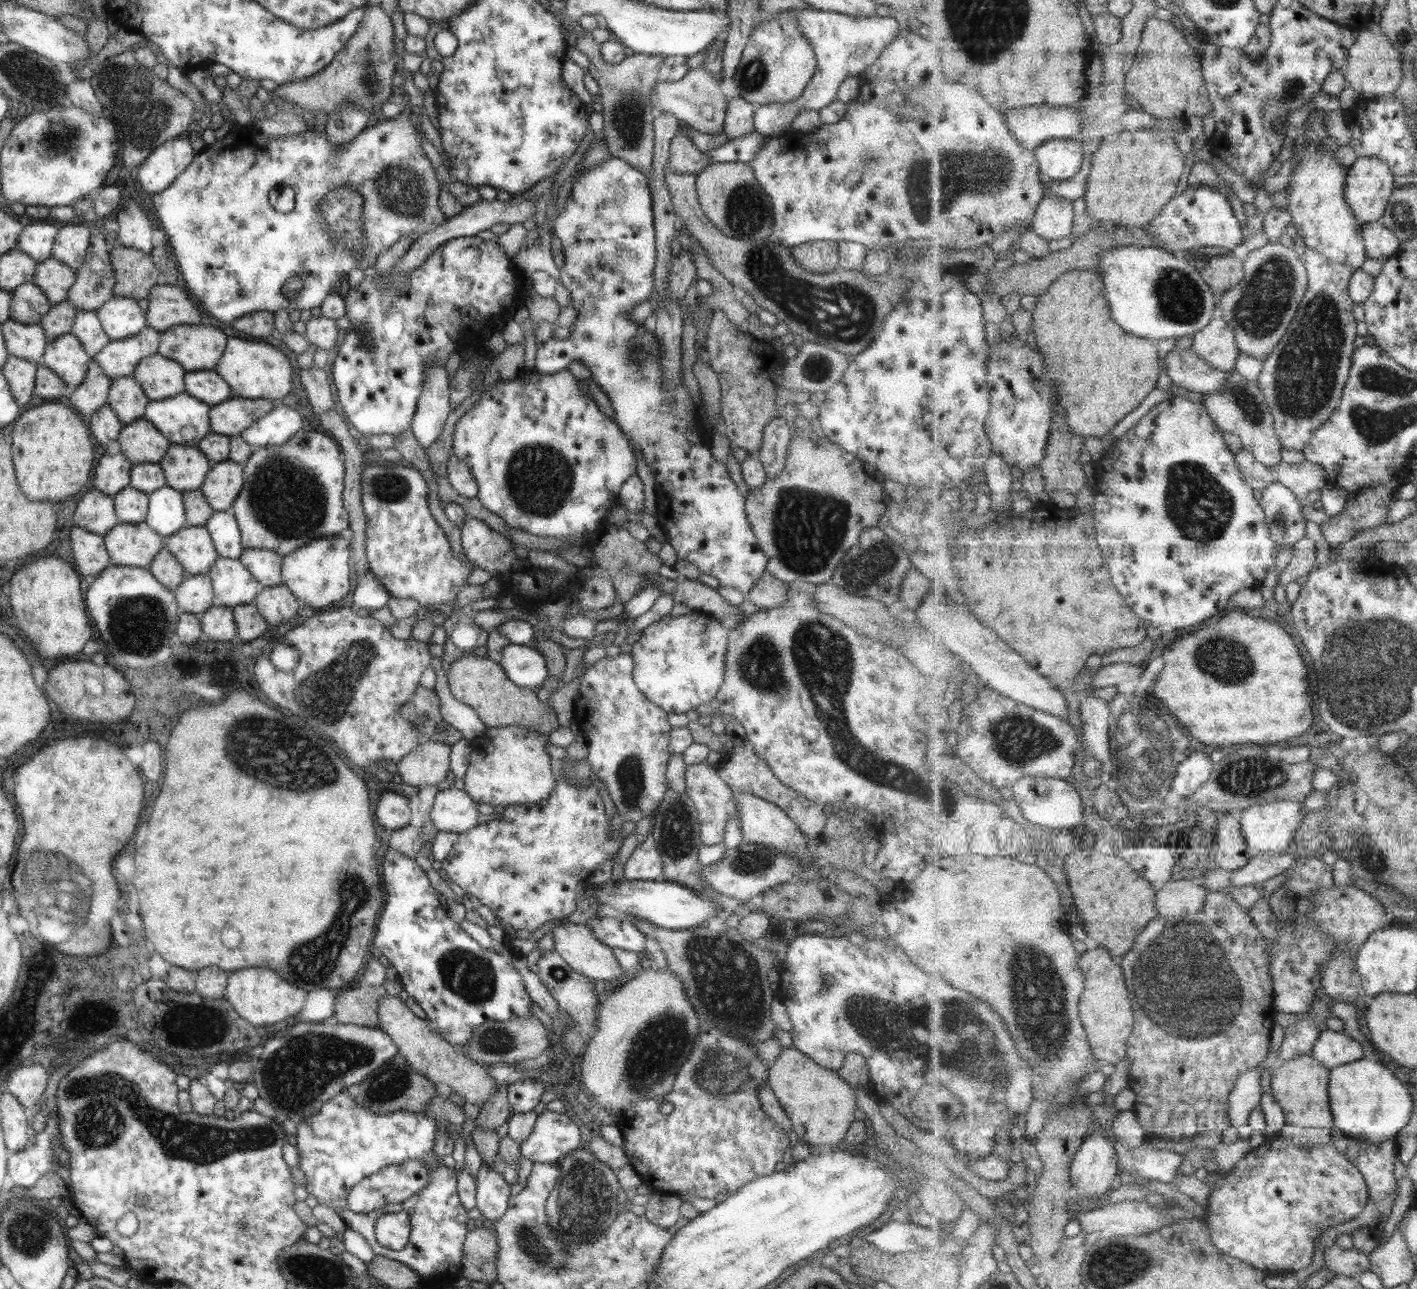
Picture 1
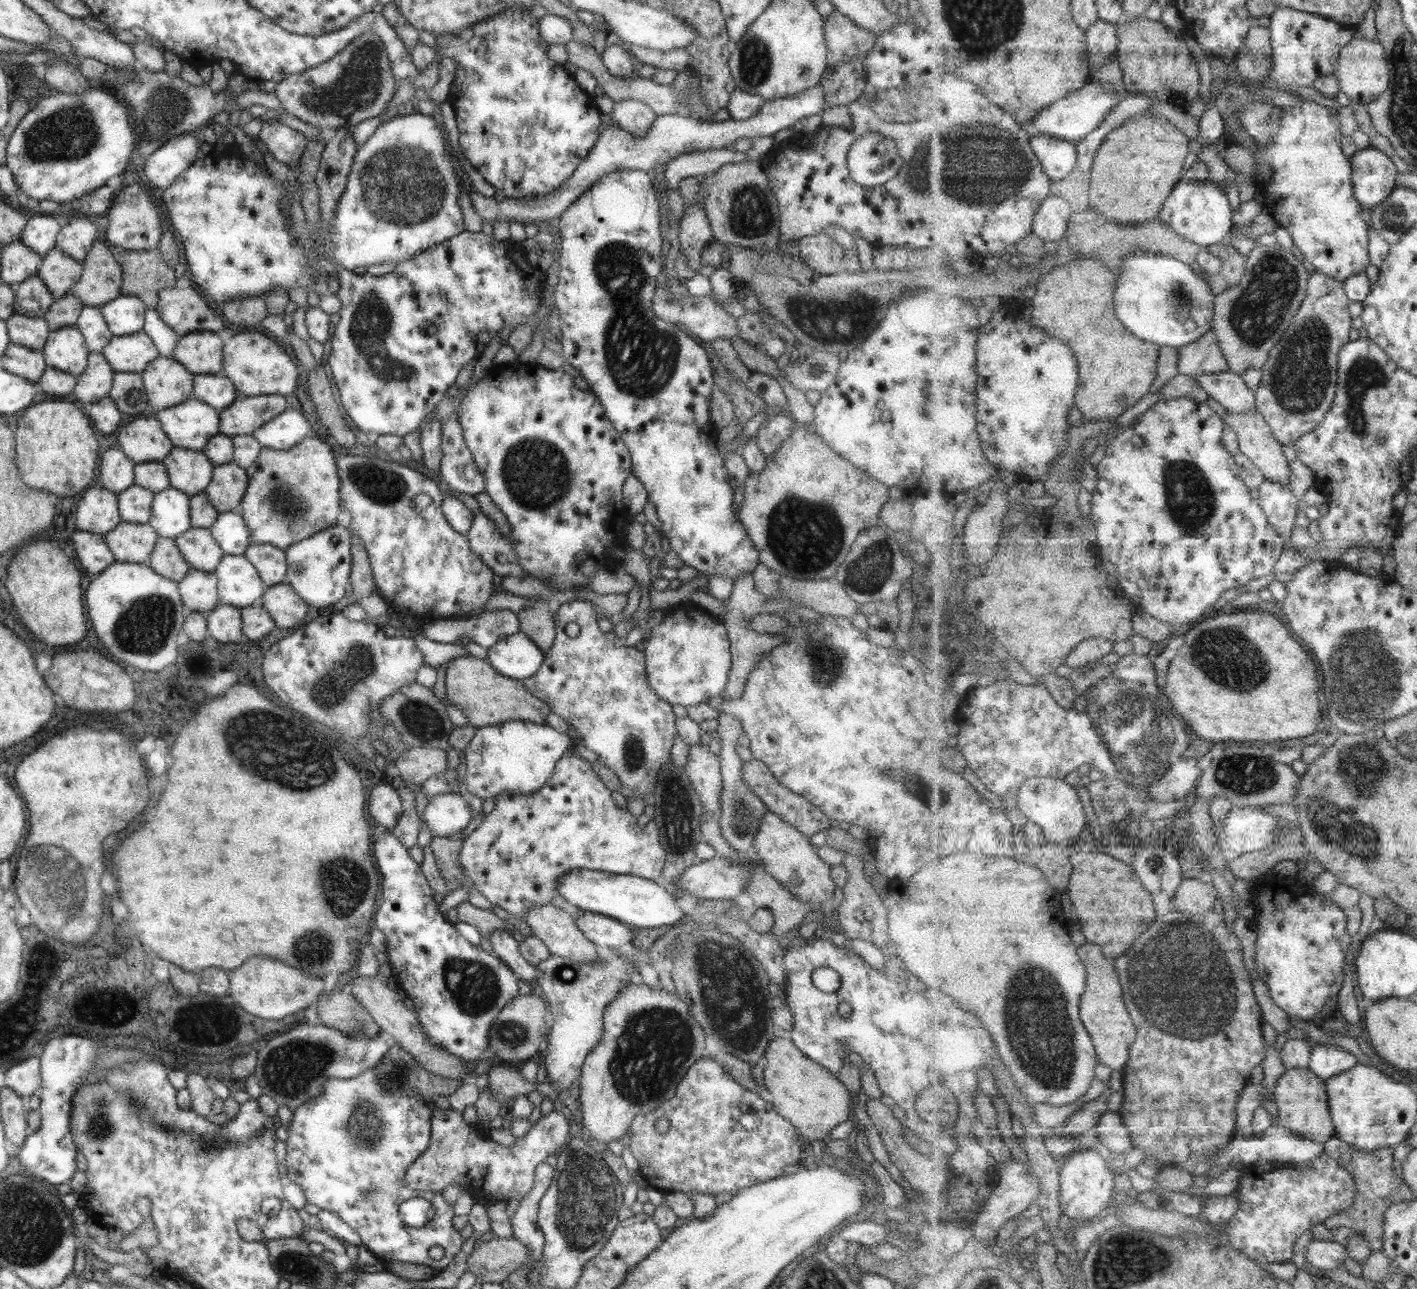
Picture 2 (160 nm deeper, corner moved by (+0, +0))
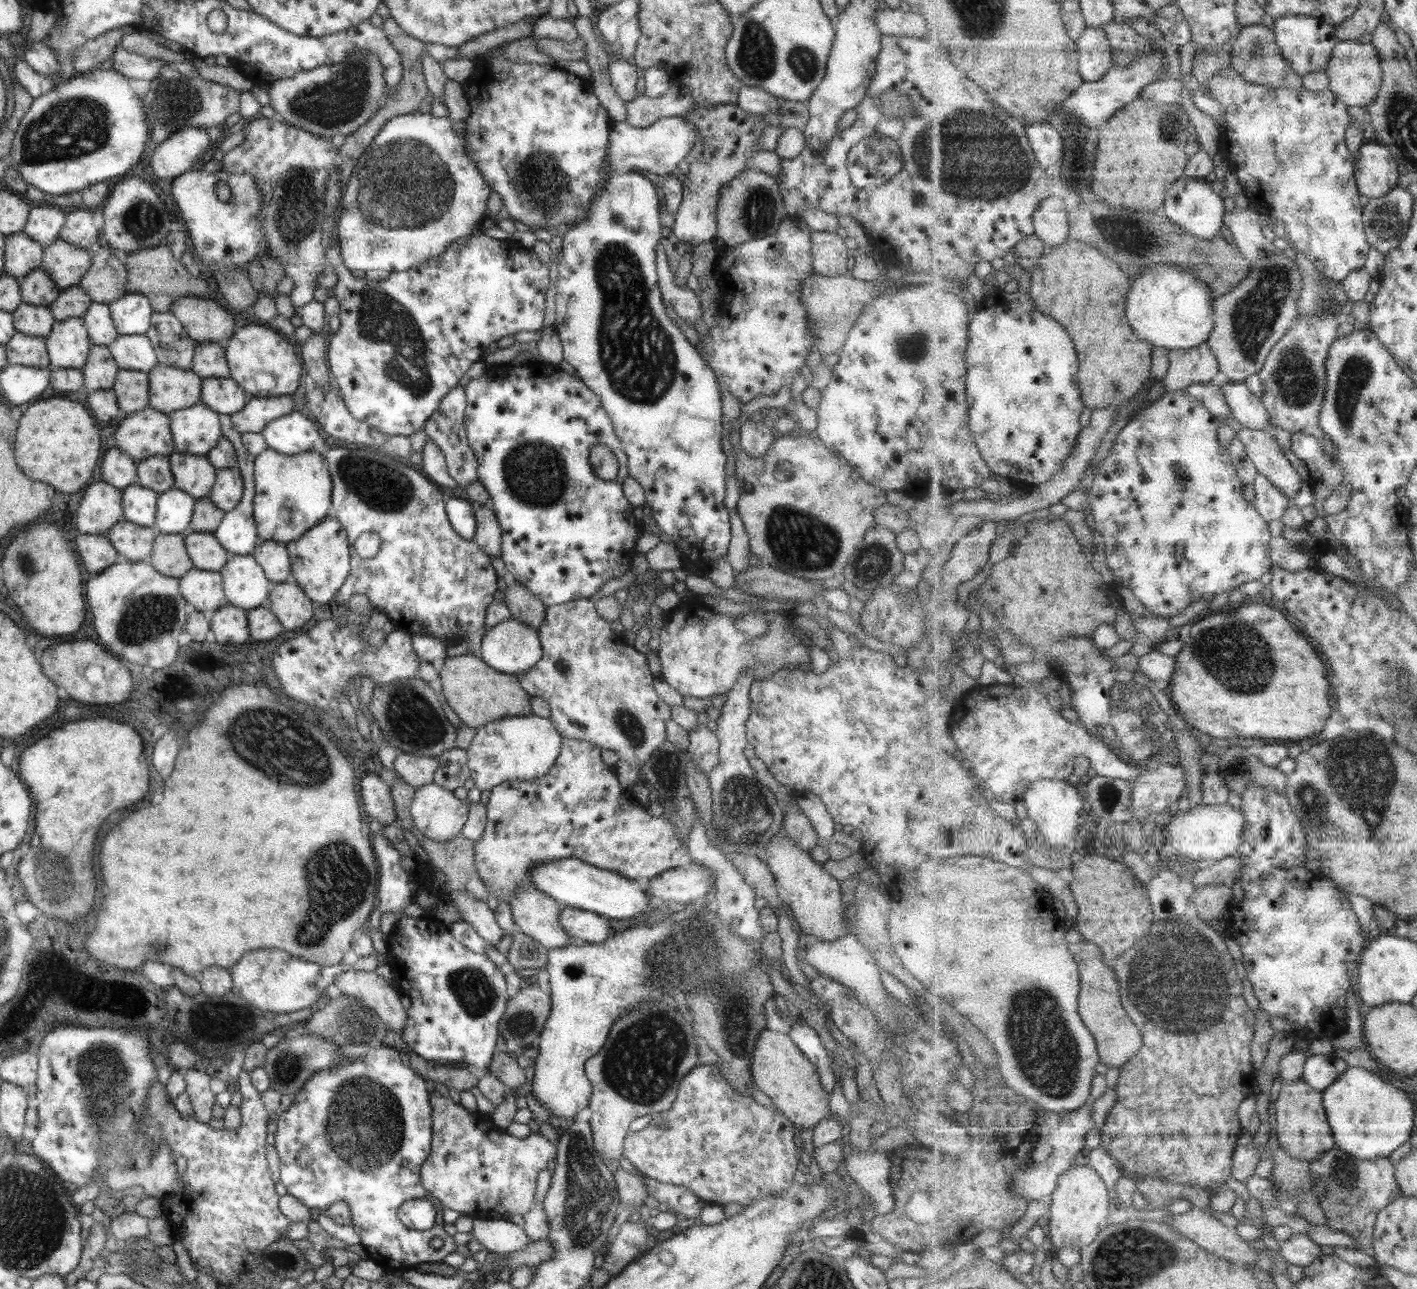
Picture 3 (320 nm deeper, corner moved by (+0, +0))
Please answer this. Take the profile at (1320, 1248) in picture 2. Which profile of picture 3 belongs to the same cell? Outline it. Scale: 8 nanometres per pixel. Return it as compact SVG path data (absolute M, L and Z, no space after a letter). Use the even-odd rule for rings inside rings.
M1292 1234L1286 1241L1278 1242L1280 1254L1288 1263L1297 1266L1307 1266L1321 1258L1327 1249L1317 1244L1310 1236L1303 1234Z

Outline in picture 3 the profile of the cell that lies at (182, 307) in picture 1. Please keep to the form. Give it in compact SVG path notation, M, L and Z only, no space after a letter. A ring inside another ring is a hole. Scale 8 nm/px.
M178 298L170 312L196 344L224 345L233 333L233 318L210 298Z

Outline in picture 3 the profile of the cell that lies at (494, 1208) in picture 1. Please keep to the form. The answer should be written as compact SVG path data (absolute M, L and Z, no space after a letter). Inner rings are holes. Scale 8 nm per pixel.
M475 1219L471 1234L485 1250L501 1255L523 1250L530 1243L531 1240L521 1229L521 1224L513 1219Z

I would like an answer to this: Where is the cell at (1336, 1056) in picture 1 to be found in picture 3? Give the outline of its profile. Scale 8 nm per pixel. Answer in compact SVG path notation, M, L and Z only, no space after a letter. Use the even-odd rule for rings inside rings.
M1332 1052L1331 1054L1317 1054L1317 1056L1309 1055L1307 1064L1302 1078L1305 1083L1313 1086L1313 1088L1324 1092L1329 1086L1337 1081L1347 1069L1349 1064L1343 1058L1337 1058Z

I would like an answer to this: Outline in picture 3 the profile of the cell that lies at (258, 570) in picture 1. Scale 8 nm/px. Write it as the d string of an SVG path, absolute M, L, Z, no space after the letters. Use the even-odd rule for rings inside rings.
M261 541L251 556L269 582L277 584L290 580L290 562L283 543Z

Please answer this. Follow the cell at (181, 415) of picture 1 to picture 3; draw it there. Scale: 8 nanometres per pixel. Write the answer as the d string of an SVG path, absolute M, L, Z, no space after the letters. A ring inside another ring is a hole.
M198 401L193 406L175 410L167 415L175 452L189 455L206 455L222 437L217 413Z

